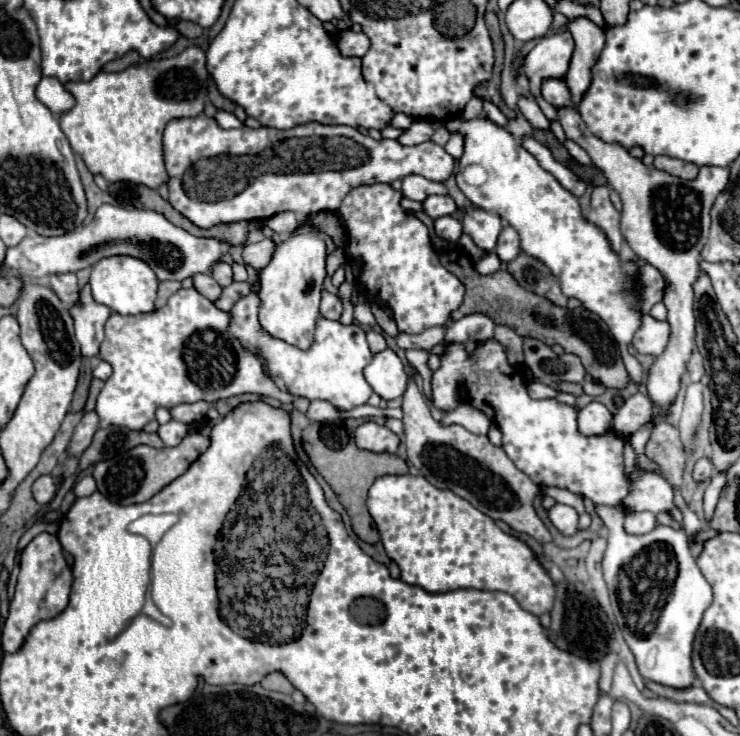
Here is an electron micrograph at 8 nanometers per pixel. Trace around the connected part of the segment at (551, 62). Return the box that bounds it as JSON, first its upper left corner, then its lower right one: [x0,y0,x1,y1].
[522,32,574,120]

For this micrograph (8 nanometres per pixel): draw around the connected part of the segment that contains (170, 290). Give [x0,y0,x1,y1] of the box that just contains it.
[154,282,180,310]

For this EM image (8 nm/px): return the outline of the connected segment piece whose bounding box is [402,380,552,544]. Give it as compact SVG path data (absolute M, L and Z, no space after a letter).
M410 380L404 396L404 444L408 452L408 460L432 482L444 486L468 500L474 508L484 512L494 520L506 522L512 530L530 534L538 542L550 542L552 536L544 522L538 518L534 510L534 498L538 494L538 486L520 472L506 452L494 446L486 436L476 436L462 426L442 426L428 412L428 402Z

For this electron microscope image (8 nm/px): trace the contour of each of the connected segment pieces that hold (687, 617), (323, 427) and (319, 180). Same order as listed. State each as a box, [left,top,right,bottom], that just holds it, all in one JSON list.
[[598,506,712,690],[302,422,408,542],[162,114,454,228]]

